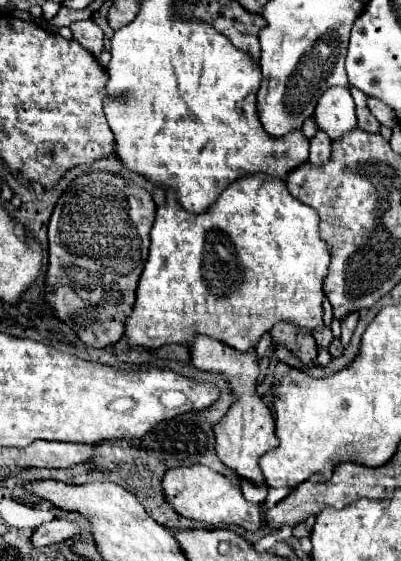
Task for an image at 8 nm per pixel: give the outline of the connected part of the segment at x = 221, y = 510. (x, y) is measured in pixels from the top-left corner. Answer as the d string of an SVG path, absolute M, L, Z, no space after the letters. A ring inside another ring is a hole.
M178 466L178 468L170 468L164 474L162 480L162 488L164 494L170 502L170 506L196 522L202 524L210 524L210 526L220 526L220 524L236 524L242 526L246 530L258 530L262 526L262 508L260 504L248 502L242 496L242 490L238 484L232 484L226 476L206 468L206 466Z

